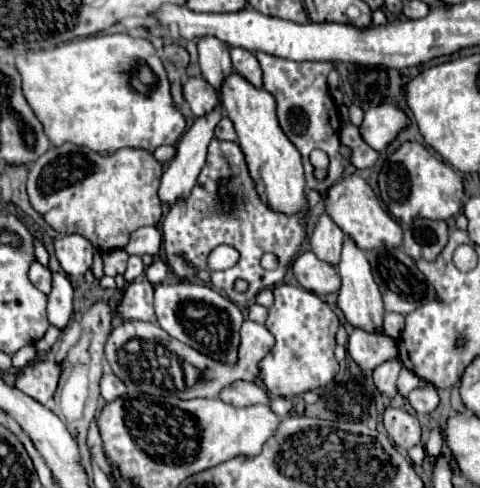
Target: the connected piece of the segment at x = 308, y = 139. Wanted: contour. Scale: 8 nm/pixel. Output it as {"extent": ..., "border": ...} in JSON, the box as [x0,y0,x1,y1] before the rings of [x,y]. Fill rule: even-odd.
{"extent":[254,52,352,192],"border":[[[256,52],[254,56],[258,58],[262,74],[264,74],[264,90],[276,98],[276,114],[278,114],[280,128],[302,154],[302,162],[306,170],[306,188],[324,192],[328,186],[332,186],[332,182],[338,182],[344,174],[352,172],[352,166],[340,154],[342,122],[340,122],[338,106],[334,104],[328,84],[326,84],[326,76],[332,70],[332,62],[292,62],[292,60],[268,56],[264,52]],[[316,148],[324,150],[330,158],[330,166],[328,166],[328,174],[324,182],[316,180],[314,166],[310,164],[310,158],[308,158],[310,152]]]}

